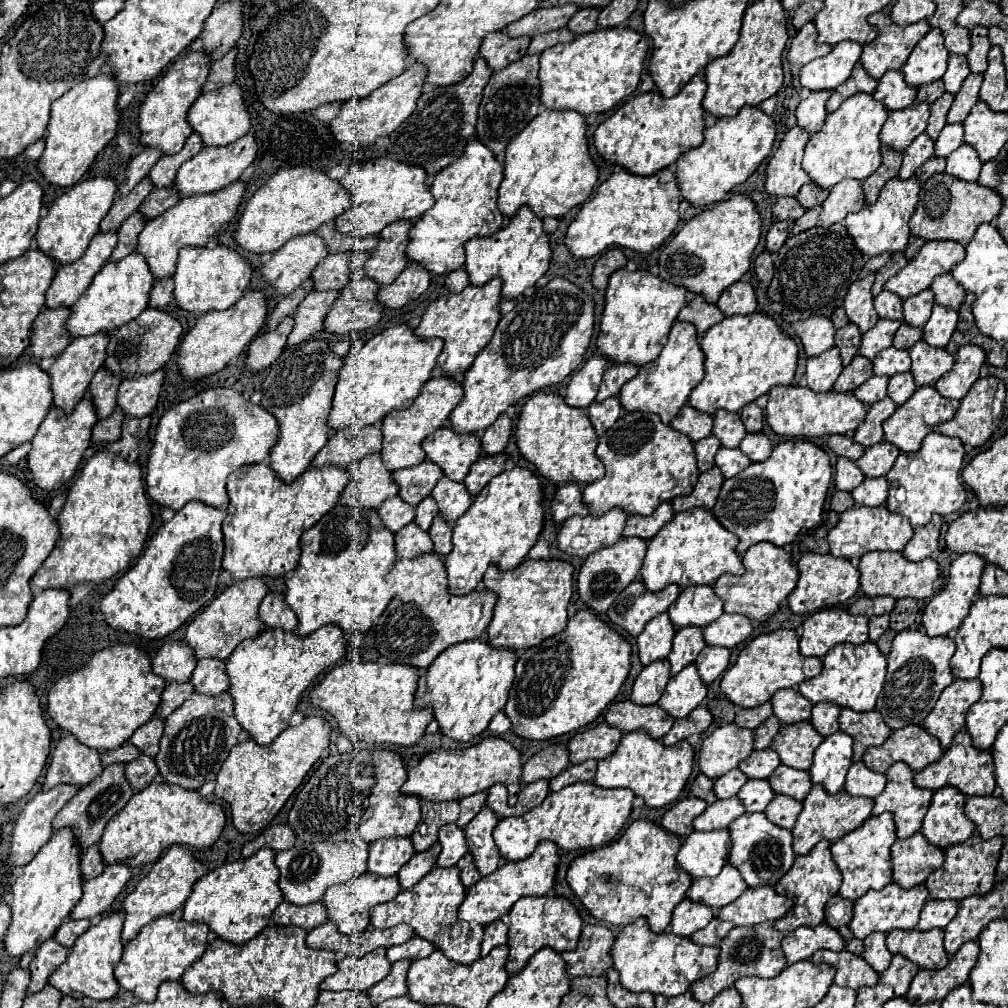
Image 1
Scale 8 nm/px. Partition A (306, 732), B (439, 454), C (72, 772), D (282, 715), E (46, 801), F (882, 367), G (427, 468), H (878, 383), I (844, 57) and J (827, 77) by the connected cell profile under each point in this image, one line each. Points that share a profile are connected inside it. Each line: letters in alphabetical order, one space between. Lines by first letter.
A
B
C
D
E
F
G
H
I J

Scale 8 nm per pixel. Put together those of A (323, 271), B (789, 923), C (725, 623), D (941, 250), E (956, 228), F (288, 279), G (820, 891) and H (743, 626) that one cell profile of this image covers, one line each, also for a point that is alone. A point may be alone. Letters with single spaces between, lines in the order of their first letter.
A
B G
C H
D
E
F

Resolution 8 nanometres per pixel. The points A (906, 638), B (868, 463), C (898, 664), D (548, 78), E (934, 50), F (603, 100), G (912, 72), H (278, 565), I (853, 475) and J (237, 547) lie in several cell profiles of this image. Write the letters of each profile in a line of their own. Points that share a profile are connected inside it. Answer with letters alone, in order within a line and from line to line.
A C
B
D F
E G
H J
I

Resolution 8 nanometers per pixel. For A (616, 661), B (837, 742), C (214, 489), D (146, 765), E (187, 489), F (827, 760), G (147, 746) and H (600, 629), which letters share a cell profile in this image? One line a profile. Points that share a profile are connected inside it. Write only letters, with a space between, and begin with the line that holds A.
A H
B F
C E
D
G

